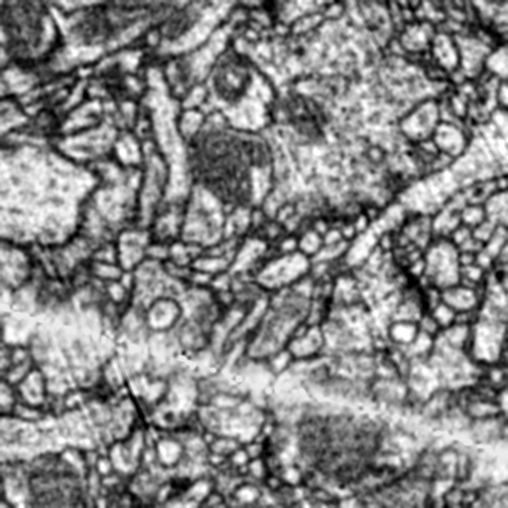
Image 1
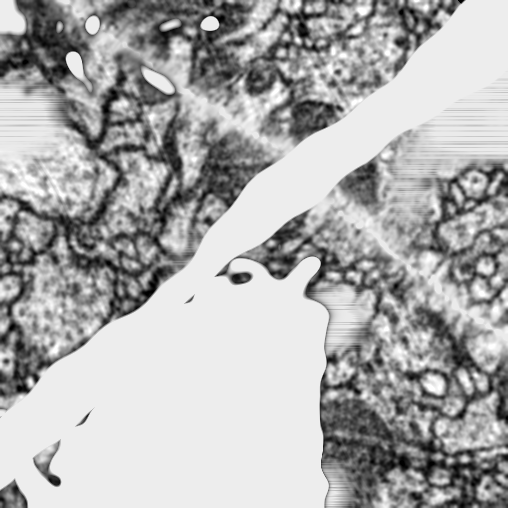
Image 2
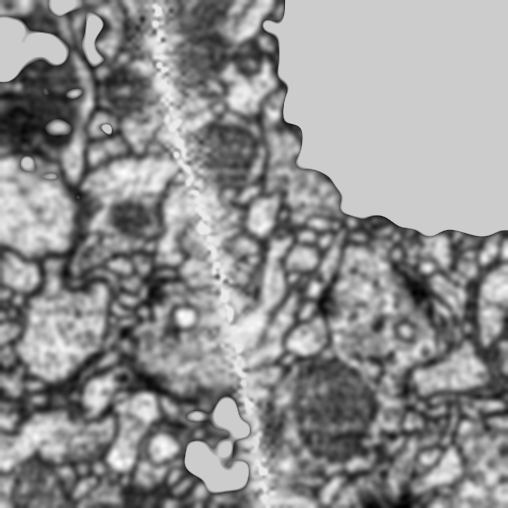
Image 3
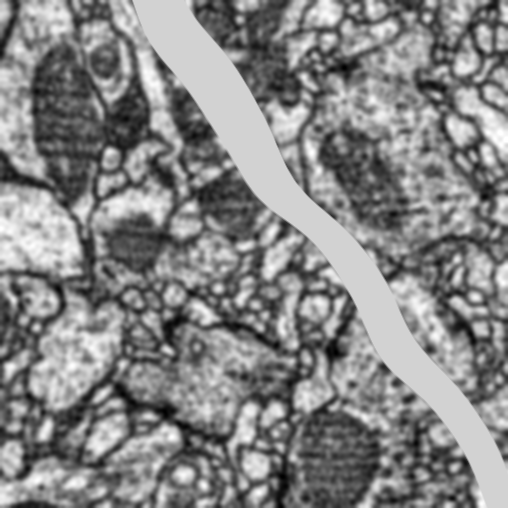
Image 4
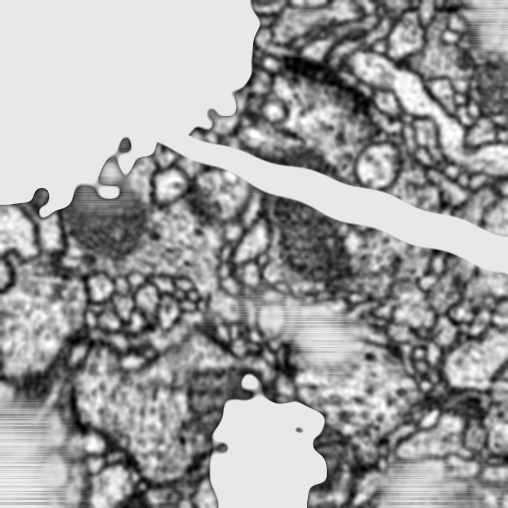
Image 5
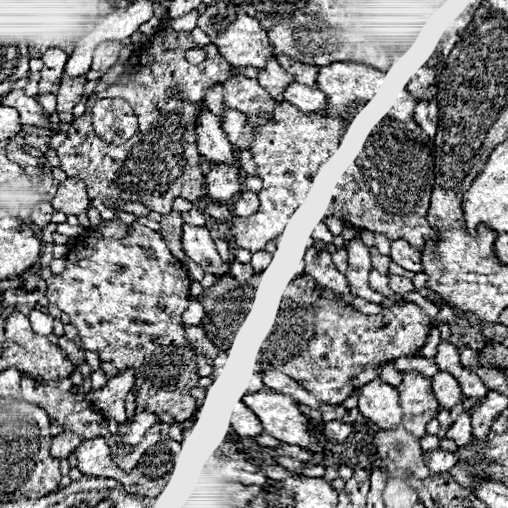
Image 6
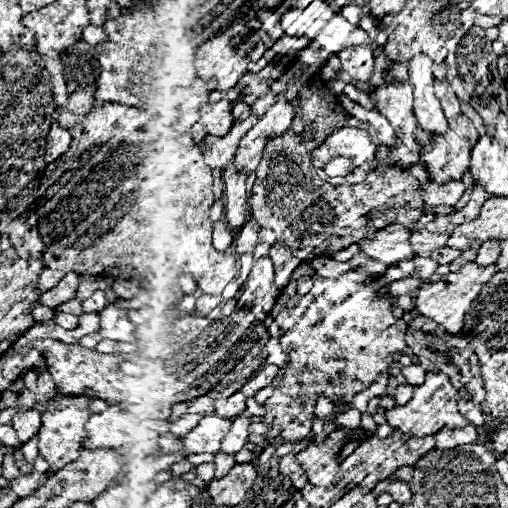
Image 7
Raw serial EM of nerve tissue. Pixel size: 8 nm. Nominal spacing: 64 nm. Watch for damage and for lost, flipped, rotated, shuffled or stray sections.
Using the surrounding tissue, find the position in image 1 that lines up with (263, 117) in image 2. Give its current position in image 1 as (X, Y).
(252, 109)

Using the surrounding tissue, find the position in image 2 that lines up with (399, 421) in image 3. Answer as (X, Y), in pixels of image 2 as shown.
(418, 474)

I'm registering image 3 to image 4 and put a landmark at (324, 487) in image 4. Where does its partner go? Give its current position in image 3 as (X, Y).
(321, 431)

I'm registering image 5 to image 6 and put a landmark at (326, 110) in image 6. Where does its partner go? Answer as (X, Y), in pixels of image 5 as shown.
(154, 192)

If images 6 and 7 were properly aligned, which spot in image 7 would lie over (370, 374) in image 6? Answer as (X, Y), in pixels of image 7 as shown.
(113, 406)

